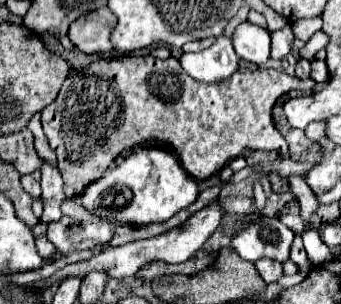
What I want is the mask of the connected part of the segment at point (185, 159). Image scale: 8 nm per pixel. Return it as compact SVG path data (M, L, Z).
M124 56L124 58L100 58L90 66L72 72L66 76L56 100L48 104L42 116L42 128L58 158L58 168L64 178L64 194L68 198L76 198L84 192L88 184L98 180L114 158L124 152L132 150L134 146L148 144L152 140L168 142L180 156L184 170L196 178L204 180L220 172L232 158L240 156L246 148L250 150L270 150L282 156L282 160L290 158L288 142L276 130L272 122L272 108L276 100L290 92L290 90L314 90L316 82L312 78L300 80L290 76L282 70L274 68L238 68L234 76L218 84L202 84L188 76L176 58L158 60L152 56Z

